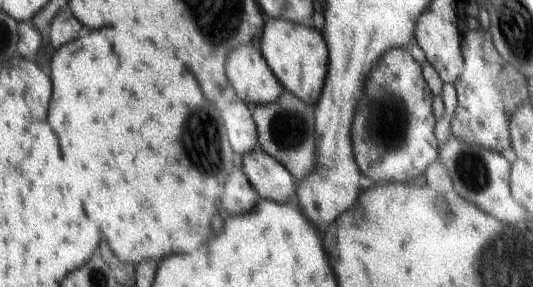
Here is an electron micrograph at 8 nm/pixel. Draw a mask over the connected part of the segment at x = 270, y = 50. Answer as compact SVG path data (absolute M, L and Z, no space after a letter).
M270 18L264 24L261 53L284 90L314 108L320 100L328 74L328 46L322 31L284 19Z

